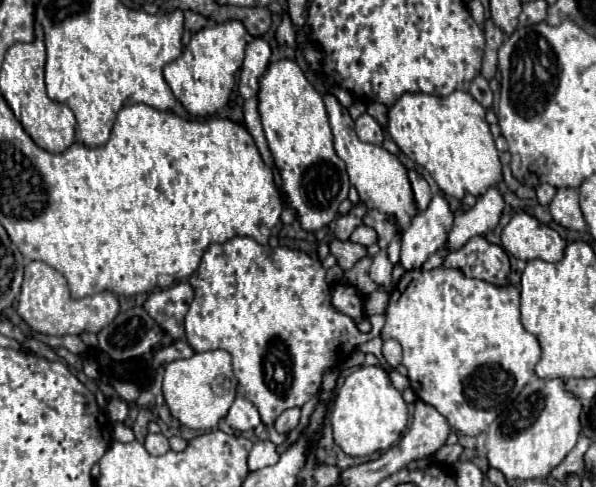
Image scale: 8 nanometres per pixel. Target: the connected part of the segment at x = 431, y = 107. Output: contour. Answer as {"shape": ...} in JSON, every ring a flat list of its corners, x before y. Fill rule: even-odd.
{"shape":[[457,90,449,96,407,92,389,108,387,118,389,136,401,152,433,176,443,194,459,200,465,194,481,196,501,180,499,152,485,120,485,108,469,92]]}

